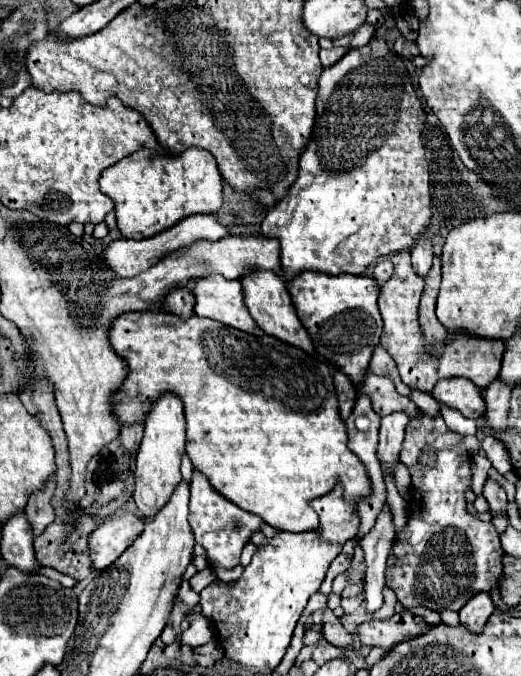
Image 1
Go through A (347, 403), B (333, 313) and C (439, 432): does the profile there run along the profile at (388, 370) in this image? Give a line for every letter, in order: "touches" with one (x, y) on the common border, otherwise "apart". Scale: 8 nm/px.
A: apart
B: touches (371, 356)
C: apart

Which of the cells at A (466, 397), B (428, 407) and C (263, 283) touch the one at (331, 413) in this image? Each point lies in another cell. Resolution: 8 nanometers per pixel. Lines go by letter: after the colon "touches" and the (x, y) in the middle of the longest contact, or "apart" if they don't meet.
A: apart
B: apart
C: touches (289, 344)

